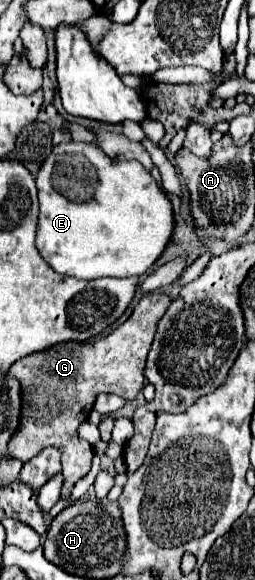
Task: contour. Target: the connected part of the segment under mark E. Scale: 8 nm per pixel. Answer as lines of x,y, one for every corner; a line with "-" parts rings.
61,142
43,160
35,184
39,190
39,220
35,246
43,260
59,274
79,280
103,276
141,276
163,254
173,234
173,210
167,194
157,188
155,178
133,162
115,162
101,148
87,142

